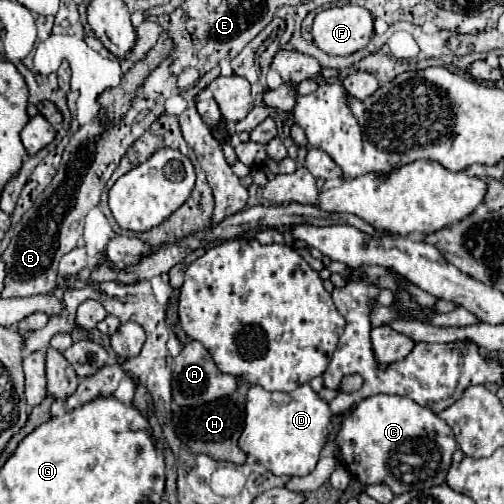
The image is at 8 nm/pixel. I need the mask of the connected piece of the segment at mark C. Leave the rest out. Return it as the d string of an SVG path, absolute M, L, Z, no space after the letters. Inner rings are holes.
M376 394L364 398L344 420L340 432L334 440L340 448L340 458L344 468L356 476L364 486L370 484L386 484L396 496L412 490L412 488L432 488L446 482L446 472L452 464L452 454L458 448L452 428L438 418L430 408L416 404L410 398L398 394Z

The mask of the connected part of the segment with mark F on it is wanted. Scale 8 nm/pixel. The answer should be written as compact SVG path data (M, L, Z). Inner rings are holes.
M356 4L328 8L316 14L312 24L314 44L330 56L350 56L362 50L370 38L374 18L370 12Z

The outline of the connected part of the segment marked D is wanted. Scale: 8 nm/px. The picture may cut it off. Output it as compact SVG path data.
M302 384L294 392L268 392L262 386L250 386L246 426L238 446L274 476L306 476L314 470L320 450L324 448L330 418L332 412L328 404L318 398L310 384Z

